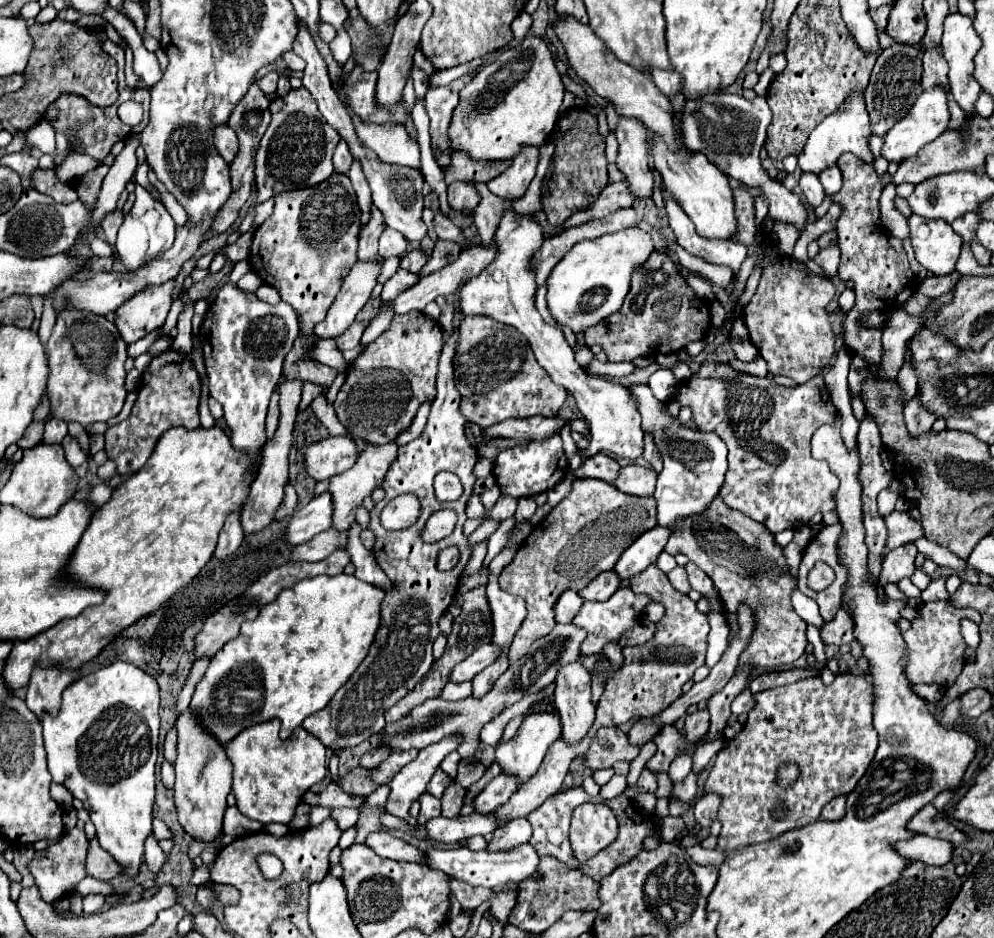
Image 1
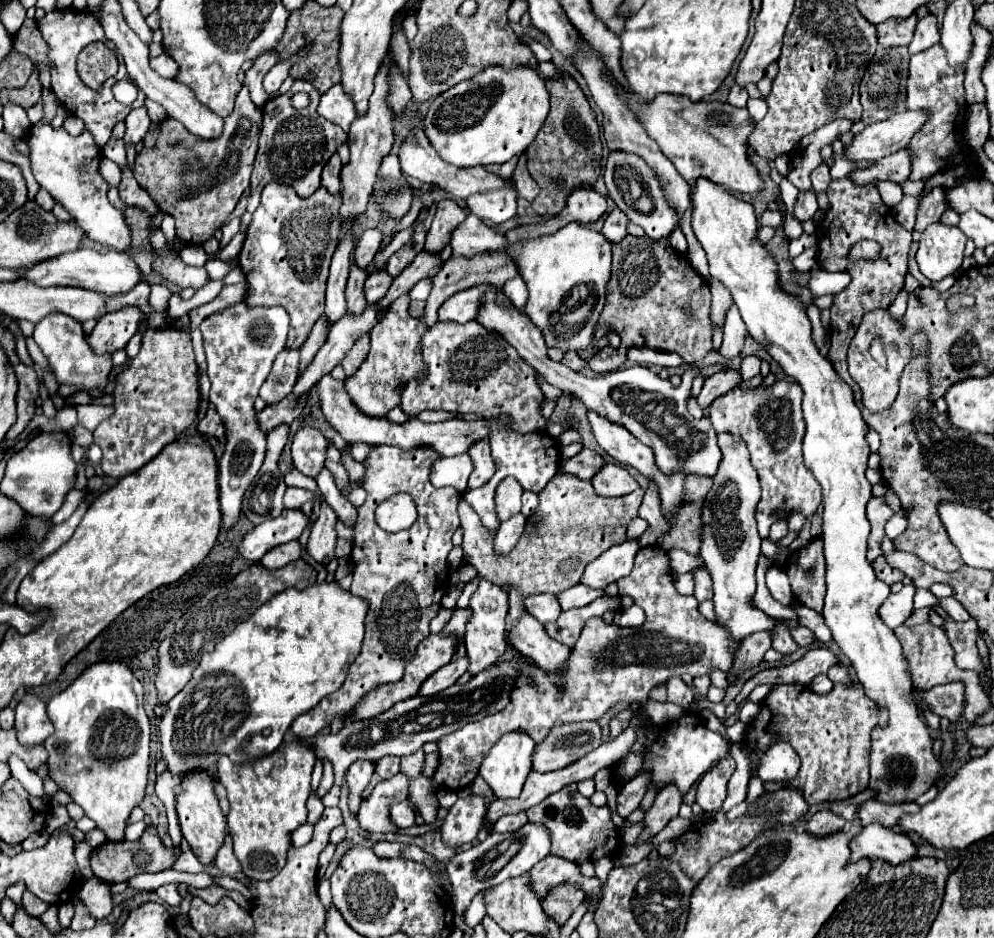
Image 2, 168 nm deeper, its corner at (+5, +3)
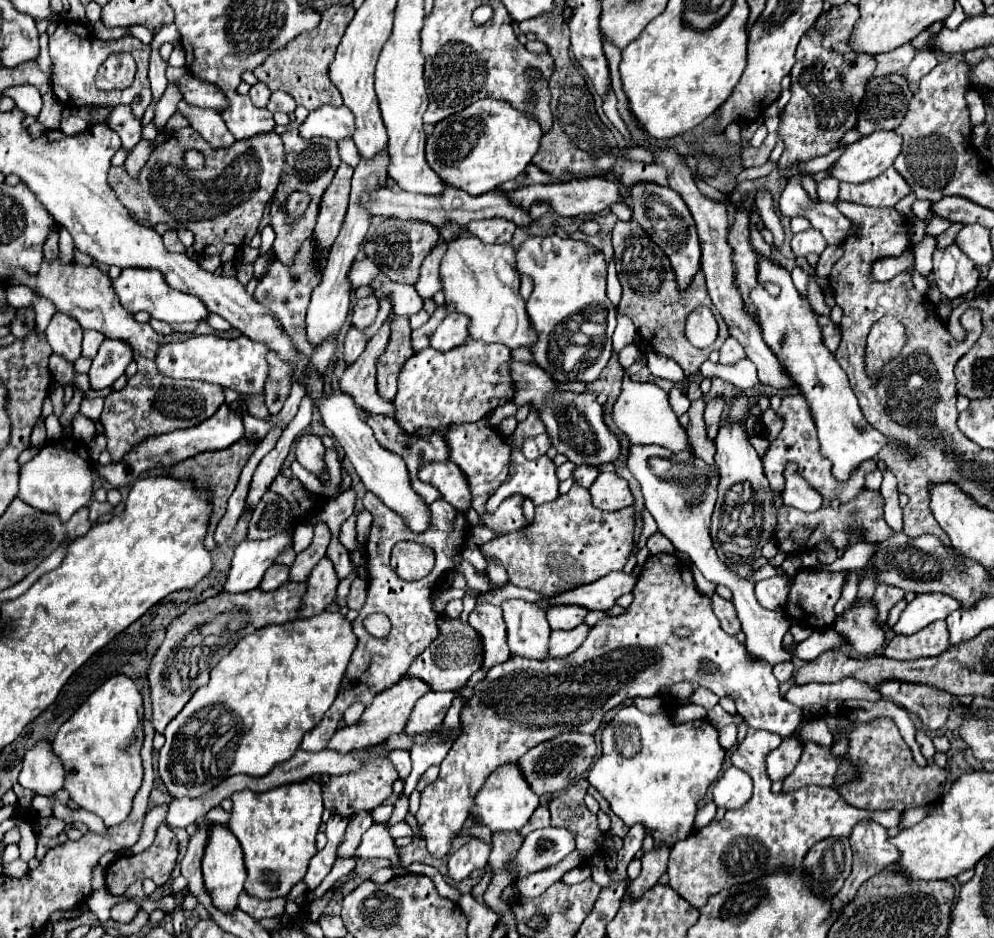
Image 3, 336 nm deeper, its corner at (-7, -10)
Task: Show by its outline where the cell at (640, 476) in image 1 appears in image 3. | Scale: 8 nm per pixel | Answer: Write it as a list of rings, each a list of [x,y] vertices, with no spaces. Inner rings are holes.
[[[599,473],[595,483],[589,489],[593,505],[603,511],[617,511],[633,505],[633,495],[629,485],[617,473]]]

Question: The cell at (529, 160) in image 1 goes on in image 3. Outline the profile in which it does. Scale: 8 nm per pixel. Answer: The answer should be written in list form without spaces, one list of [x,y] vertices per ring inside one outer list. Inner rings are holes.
[[[505,219],[471,221],[467,227],[483,243],[509,243],[513,233],[515,233],[515,229],[517,229],[511,221],[505,221]]]

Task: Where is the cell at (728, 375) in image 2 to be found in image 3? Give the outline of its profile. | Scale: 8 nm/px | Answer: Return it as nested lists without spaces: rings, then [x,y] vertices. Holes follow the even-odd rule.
[[[713,399],[711,403],[707,403],[703,419],[705,419],[705,427],[707,427],[707,439],[715,439],[717,431],[719,431],[719,421],[721,421],[721,413],[723,413],[723,401],[721,399]]]

